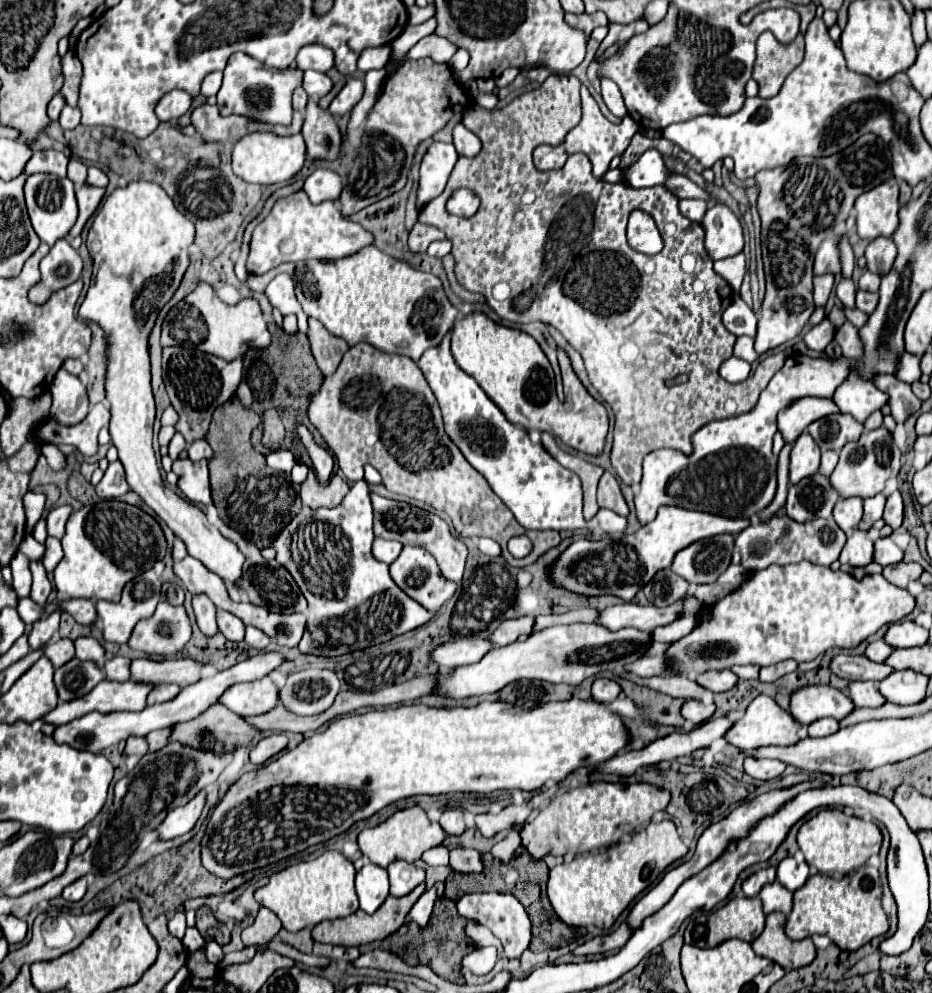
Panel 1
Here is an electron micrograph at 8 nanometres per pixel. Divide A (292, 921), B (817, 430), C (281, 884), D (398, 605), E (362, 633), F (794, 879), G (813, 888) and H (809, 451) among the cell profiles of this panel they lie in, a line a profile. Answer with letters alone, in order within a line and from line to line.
A C
B
D E
F
G
H

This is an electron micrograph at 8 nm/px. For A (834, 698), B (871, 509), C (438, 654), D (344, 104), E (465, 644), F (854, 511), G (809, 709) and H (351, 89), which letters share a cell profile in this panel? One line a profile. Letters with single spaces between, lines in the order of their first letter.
A G
B
C E
D H
F

